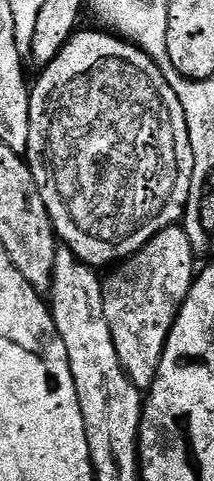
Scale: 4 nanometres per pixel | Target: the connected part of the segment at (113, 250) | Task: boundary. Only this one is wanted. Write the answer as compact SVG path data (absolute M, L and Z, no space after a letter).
M106 30L82 31L75 31L70 41L60 50L60 54L56 54L54 61L41 69L42 77L36 82L33 81L30 89L28 146L24 159L30 165L32 178L36 178L40 198L44 198L44 206L48 210L50 221L54 223L57 239L74 252L79 260L95 270L102 270L105 264L114 266L127 260L129 256L134 256L152 238L156 238L160 230L173 228L181 221L178 219L186 212L186 203L190 200L190 183L194 180L196 165L188 138L184 106L180 102L178 92L172 90L168 77L160 74L156 62L152 62L152 58L148 58L144 50L140 50L135 44L131 44L129 40L124 40L117 34L111 34Z

